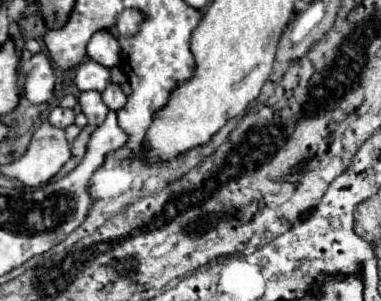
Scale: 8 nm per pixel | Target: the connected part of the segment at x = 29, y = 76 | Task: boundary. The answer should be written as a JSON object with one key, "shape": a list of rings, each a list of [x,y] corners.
{"shape":[[[45,52],[33,54],[21,64],[23,70],[23,94],[33,104],[43,104],[53,96],[55,72]]]}

